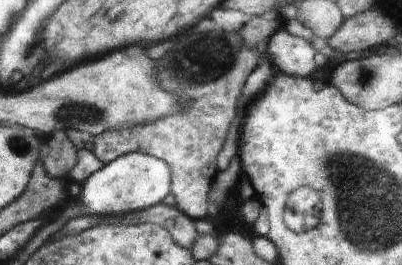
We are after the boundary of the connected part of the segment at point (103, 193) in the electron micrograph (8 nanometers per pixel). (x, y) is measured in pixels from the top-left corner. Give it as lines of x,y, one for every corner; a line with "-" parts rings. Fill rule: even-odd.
138,152
123,155
114,162
105,164
101,170
93,173
81,186
78,186
71,203
67,203
55,219
46,221
45,225
40,228
41,233
43,237
49,239
75,217
131,214
139,209
146,210
151,205
161,204
163,197
169,193
171,175
169,165
157,157

